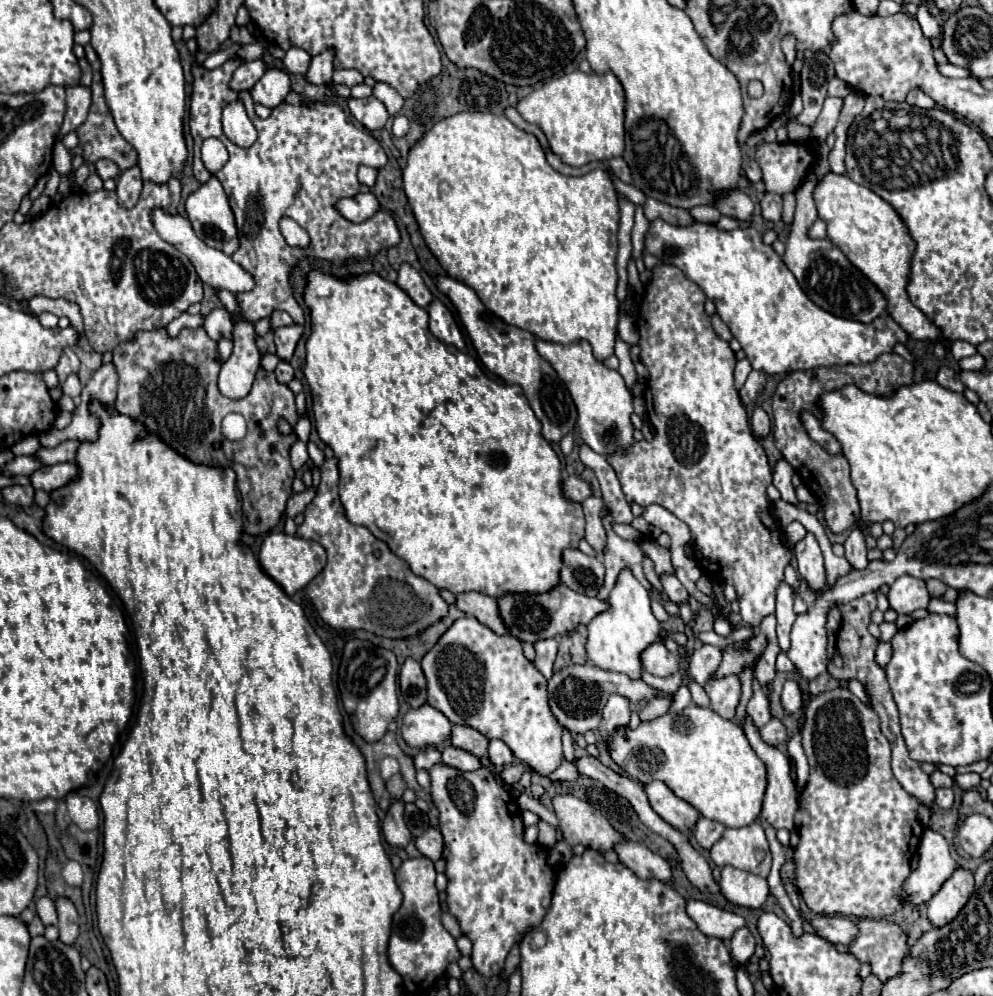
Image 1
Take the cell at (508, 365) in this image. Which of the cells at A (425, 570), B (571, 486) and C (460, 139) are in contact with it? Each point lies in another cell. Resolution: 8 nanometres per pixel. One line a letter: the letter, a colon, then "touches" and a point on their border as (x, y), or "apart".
A: touches (529, 405)
B: apart
C: touches (489, 309)

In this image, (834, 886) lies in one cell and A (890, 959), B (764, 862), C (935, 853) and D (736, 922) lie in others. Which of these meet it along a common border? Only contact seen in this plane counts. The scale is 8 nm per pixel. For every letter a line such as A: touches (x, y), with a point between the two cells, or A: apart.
A: touches (870, 918)
B: apart
C: touches (919, 840)
D: apart

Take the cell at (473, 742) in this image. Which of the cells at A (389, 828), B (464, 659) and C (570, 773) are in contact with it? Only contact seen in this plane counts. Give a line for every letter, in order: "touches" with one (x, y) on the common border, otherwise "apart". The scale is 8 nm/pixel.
A: apart
B: touches (474, 728)
C: apart

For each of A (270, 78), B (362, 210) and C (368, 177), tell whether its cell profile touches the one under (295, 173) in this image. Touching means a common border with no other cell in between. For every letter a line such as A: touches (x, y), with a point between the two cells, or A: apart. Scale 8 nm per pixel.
A: touches (251, 97)
B: touches (346, 217)
C: touches (365, 165)

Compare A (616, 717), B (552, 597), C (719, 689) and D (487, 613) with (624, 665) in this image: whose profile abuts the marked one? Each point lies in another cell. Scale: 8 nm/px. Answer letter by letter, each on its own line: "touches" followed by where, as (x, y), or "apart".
A: apart
B: touches (599, 614)
C: apart
D: apart

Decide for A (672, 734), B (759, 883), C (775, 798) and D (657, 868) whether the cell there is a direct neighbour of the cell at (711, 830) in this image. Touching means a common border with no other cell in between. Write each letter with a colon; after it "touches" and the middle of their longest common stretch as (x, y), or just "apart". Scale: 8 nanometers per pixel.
A: touches (713, 820)
B: apart
C: apart
D: apart

